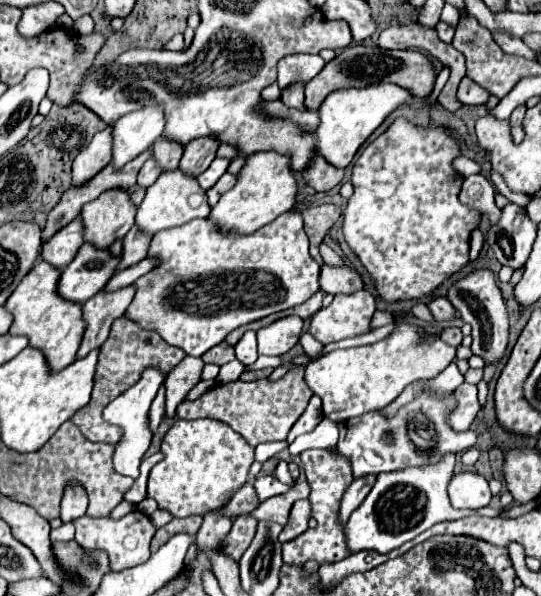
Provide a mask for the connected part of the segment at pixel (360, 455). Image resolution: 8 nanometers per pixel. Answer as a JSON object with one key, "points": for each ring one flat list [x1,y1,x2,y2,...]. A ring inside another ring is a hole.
{"points":[[422,394,412,404,400,408,400,412,390,420,386,420,376,412,356,416,340,424,338,452,350,460,354,478,364,478,368,474,380,474,388,470,400,470,406,466,430,464,436,462,446,452,454,452,454,454,464,452,468,446,476,444,476,434,472,430,454,432,446,424,446,414,452,410,452,406,454,406,452,396,444,396,442,400,436,400,428,394],[388,430,394,432,392,444,386,444,384,440,384,432]]}

